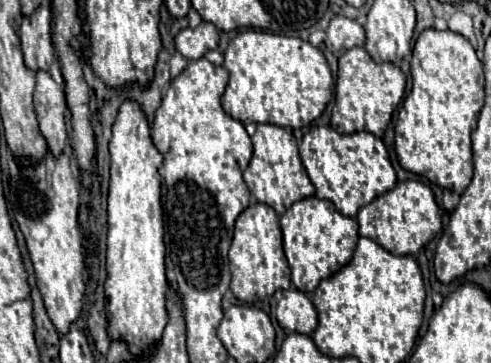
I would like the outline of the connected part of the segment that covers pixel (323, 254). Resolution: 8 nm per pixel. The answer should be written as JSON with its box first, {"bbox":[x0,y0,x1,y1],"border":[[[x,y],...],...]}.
{"bbox":[282,197,358,293],"border":[[[306,197],[296,201],[282,217],[282,235],[284,235],[284,253],[292,271],[292,283],[302,293],[312,293],[322,279],[332,277],[342,267],[352,261],[358,235],[358,223],[350,217],[340,215],[330,201],[318,197]]]}

